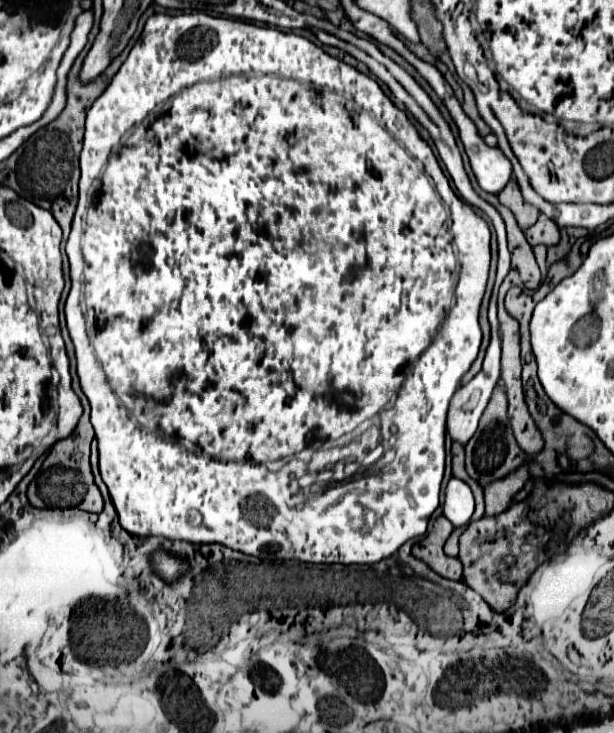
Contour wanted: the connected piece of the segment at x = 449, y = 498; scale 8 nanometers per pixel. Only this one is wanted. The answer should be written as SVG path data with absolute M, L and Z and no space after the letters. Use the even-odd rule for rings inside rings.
M452 477L444 494L444 516L458 528L470 522L474 514L474 496L470 487L462 480Z

